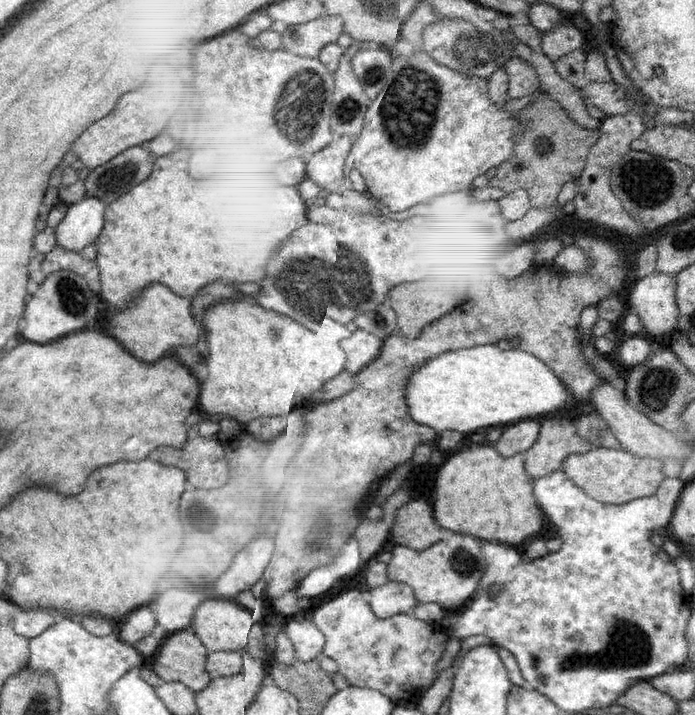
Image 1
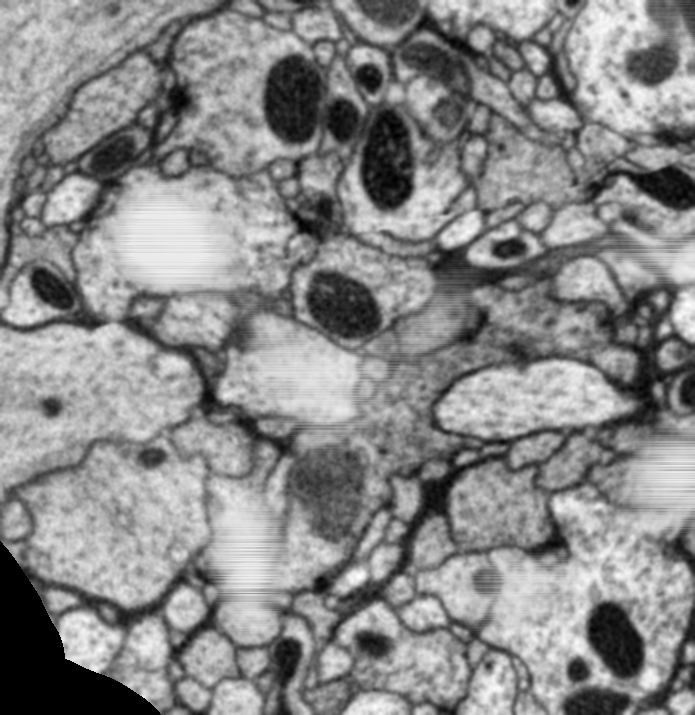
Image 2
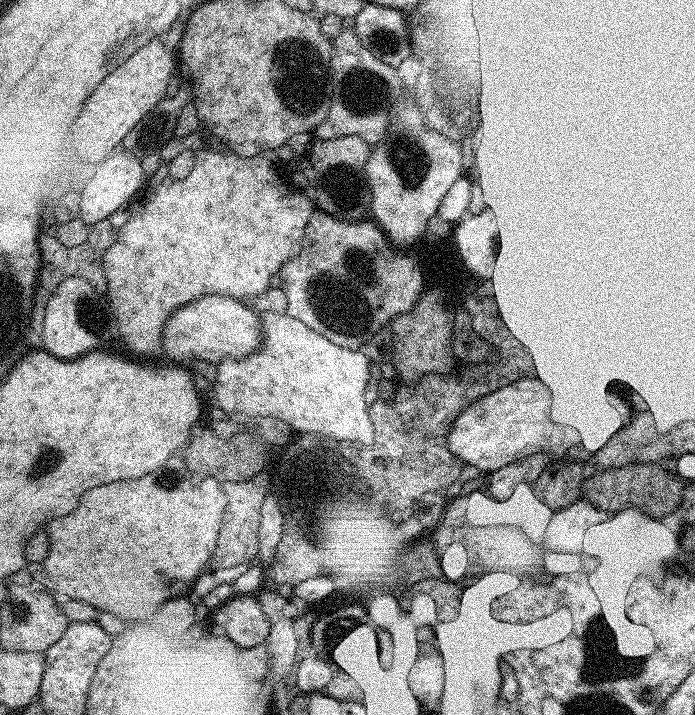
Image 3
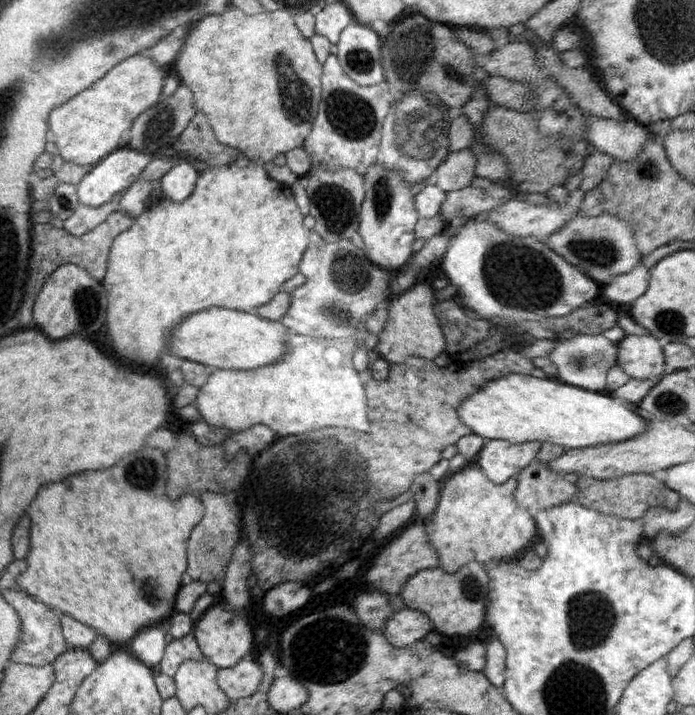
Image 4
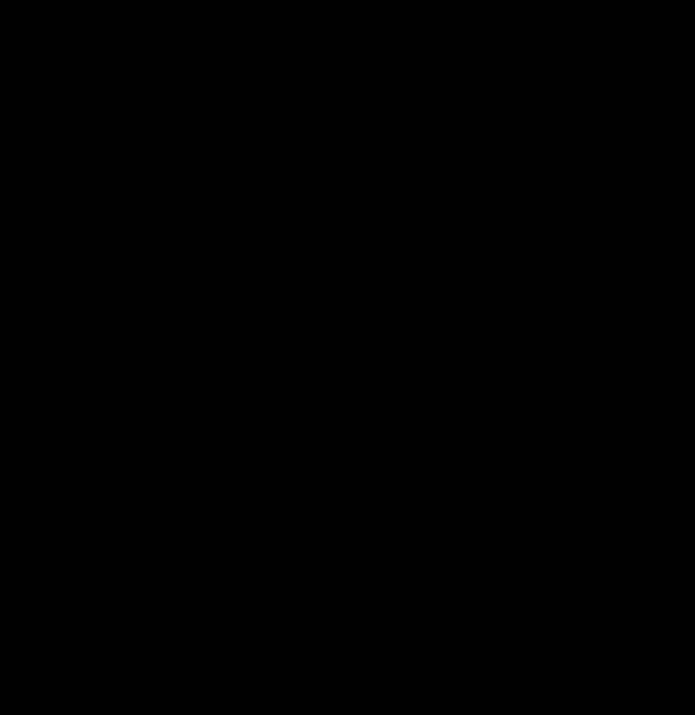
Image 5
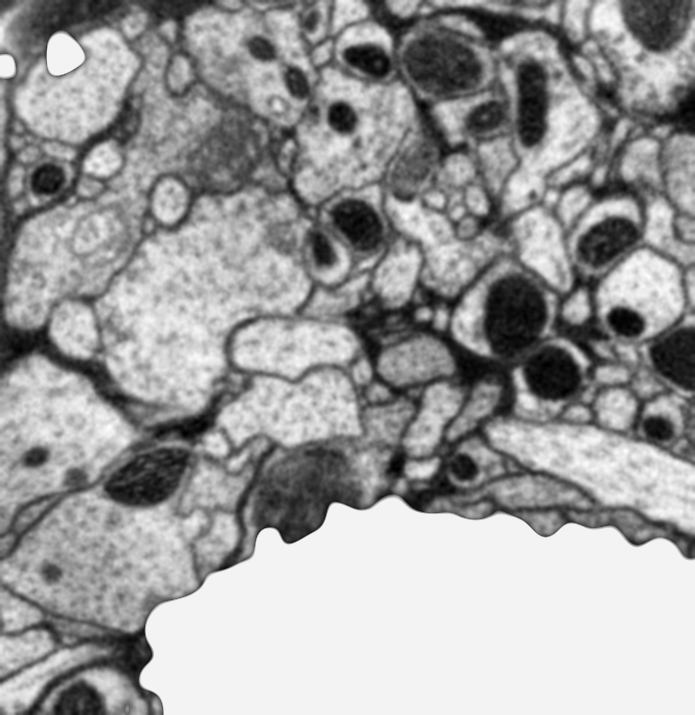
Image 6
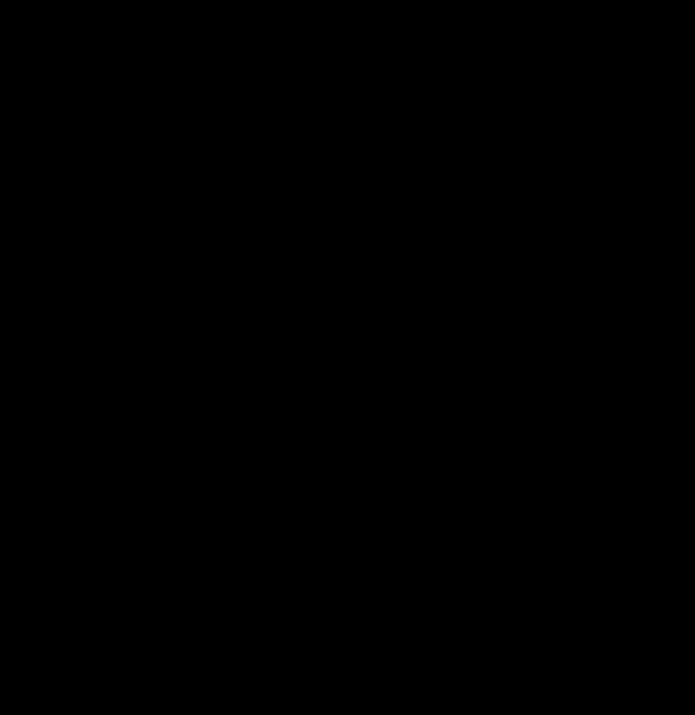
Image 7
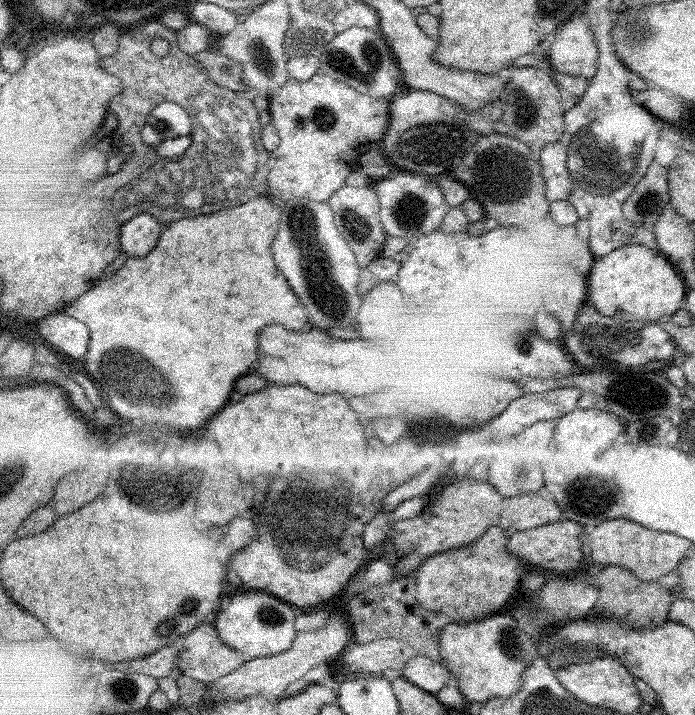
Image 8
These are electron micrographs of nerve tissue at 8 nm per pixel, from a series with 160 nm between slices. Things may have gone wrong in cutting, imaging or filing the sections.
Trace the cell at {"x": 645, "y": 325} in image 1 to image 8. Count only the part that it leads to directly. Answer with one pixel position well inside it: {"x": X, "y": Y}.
{"x": 585, "y": 433}

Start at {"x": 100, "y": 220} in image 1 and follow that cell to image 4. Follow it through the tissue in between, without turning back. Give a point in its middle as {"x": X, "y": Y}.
{"x": 107, "y": 179}

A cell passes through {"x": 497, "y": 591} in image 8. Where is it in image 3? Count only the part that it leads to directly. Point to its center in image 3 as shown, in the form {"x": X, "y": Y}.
{"x": 479, "y": 537}

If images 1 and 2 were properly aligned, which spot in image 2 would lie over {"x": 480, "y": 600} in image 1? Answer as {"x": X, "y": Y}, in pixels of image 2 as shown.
{"x": 499, "y": 607}

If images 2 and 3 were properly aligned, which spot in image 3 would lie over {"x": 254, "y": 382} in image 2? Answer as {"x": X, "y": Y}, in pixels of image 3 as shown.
{"x": 248, "y": 378}

